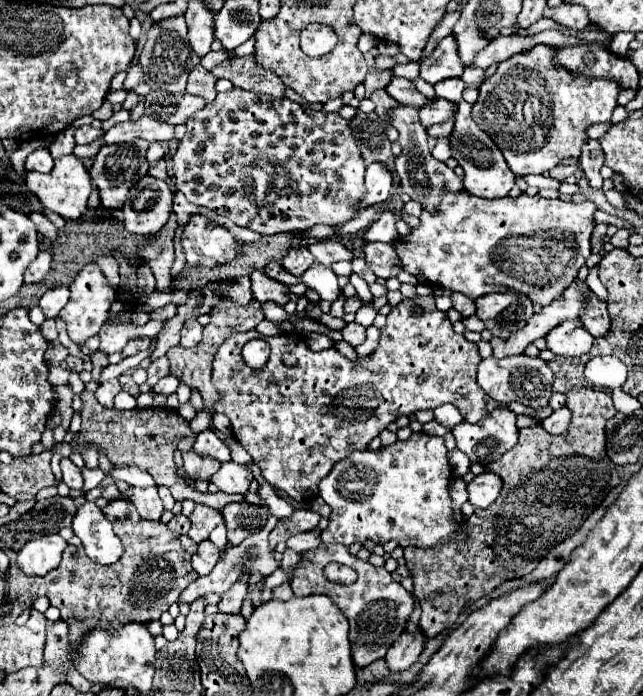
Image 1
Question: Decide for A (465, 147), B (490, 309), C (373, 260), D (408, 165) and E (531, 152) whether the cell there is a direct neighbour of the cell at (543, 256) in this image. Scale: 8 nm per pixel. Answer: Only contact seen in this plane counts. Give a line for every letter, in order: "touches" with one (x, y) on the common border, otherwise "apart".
A: touches (482, 197)
B: touches (506, 290)
C: touches (397, 255)
D: touches (439, 201)
E: apart

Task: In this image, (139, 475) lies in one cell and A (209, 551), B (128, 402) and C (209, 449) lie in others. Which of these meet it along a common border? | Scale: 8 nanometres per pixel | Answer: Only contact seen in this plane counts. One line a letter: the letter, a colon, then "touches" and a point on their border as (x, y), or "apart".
A: apart
B: apart
C: apart

